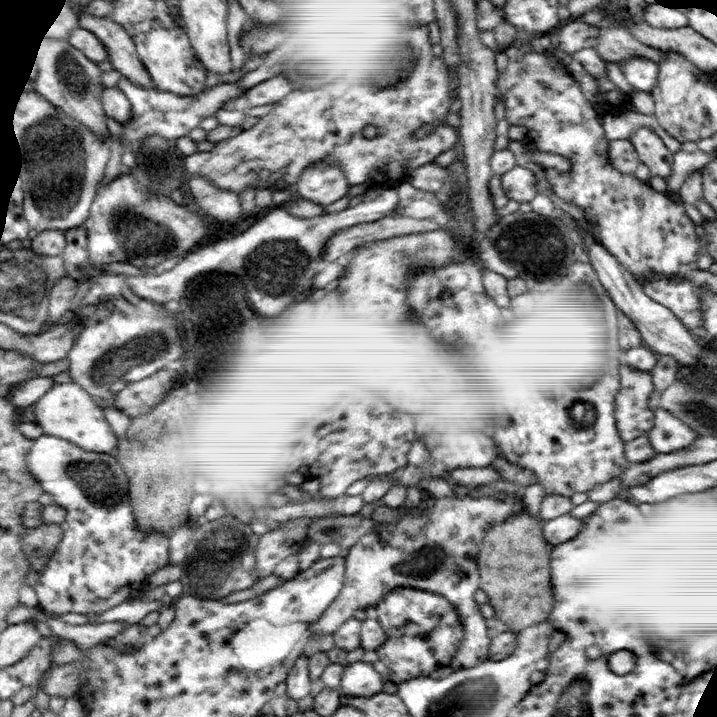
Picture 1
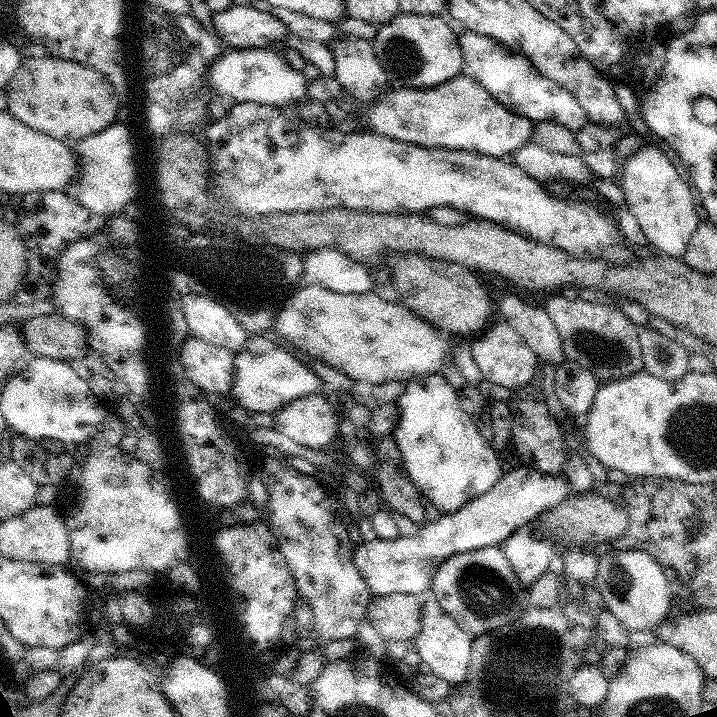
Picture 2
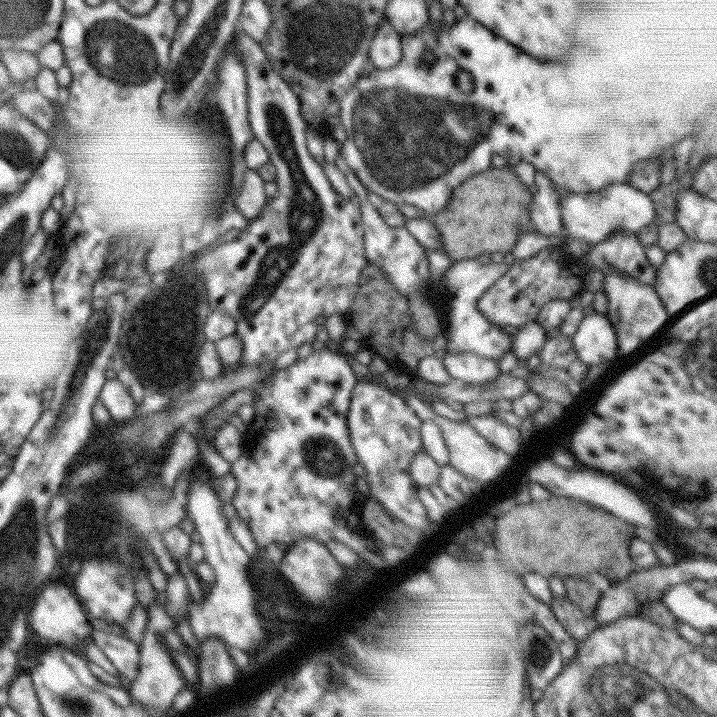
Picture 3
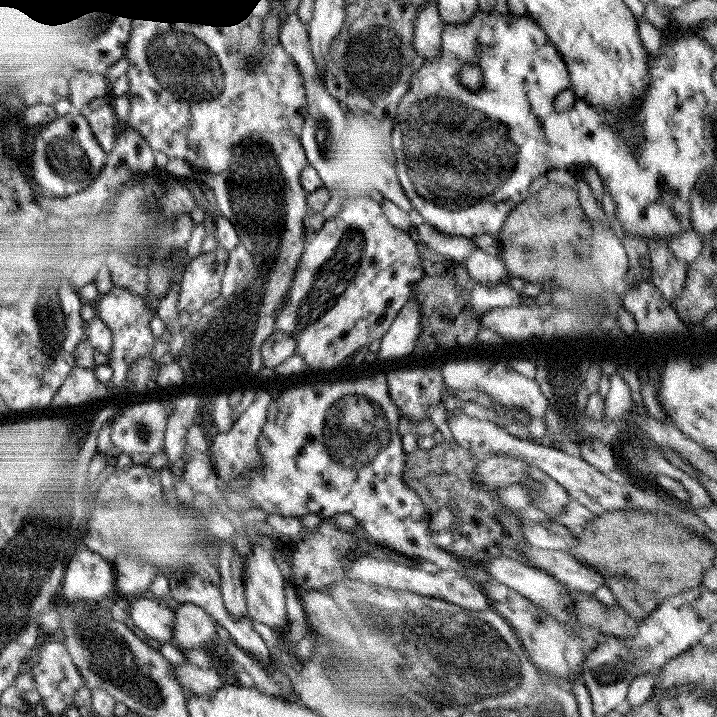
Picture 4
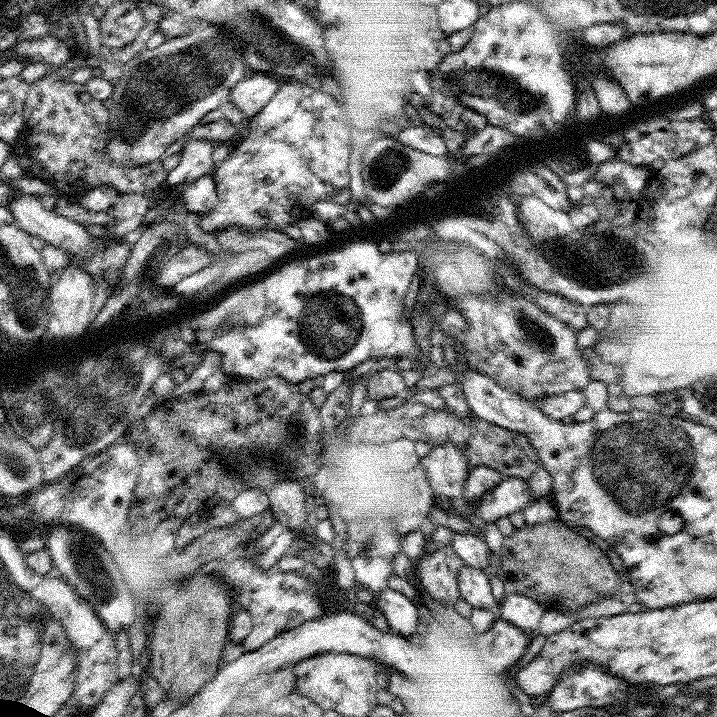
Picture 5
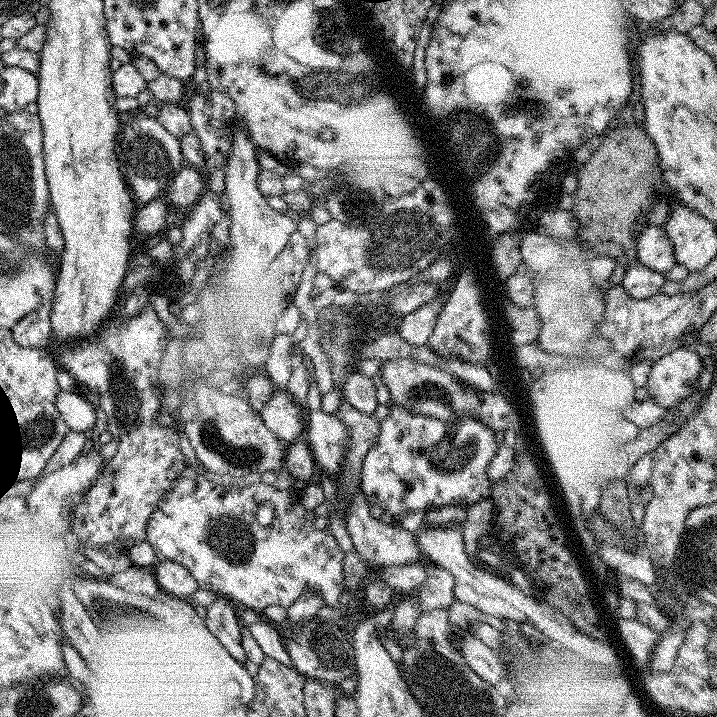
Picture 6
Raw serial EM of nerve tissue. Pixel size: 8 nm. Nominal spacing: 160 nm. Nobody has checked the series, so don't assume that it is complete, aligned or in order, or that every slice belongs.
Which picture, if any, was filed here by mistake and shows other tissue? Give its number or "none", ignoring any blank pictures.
2

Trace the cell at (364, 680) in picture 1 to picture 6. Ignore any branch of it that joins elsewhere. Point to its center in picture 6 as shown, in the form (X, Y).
(673, 379)

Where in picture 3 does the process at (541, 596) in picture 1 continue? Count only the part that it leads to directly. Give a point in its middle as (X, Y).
(488, 214)

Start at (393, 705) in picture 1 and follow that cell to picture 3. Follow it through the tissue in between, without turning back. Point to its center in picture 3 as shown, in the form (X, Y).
(621, 251)

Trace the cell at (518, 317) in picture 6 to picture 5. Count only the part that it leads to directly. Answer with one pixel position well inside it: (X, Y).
(446, 467)

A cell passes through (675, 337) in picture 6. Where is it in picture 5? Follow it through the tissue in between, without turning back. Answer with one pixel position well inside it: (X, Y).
(437, 575)

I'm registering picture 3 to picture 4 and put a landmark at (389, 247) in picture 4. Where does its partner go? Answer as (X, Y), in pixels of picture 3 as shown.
(349, 228)

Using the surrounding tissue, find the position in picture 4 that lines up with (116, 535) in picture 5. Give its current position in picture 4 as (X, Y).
(595, 625)

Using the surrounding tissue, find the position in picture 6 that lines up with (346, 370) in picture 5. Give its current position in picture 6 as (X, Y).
(489, 427)

